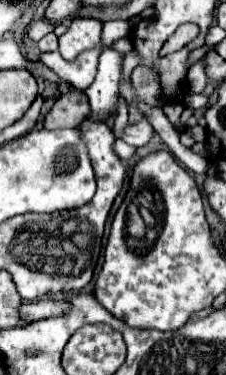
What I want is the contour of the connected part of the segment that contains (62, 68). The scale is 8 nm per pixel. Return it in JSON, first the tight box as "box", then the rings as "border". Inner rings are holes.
{"box":[40,52,100,90],"border":[[[48,52],[48,54],[40,54],[40,60],[50,70],[54,70],[60,76],[60,80],[68,82],[72,88],[86,90],[94,80],[98,56],[100,52],[82,52],[82,58],[78,58],[78,62],[68,64],[66,60],[62,60],[60,52]]]}

